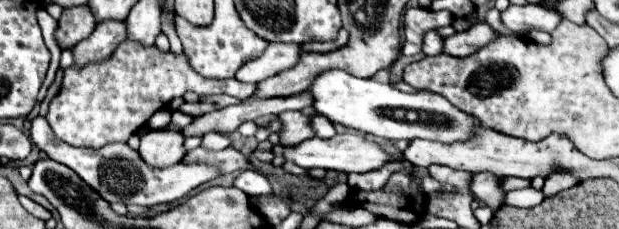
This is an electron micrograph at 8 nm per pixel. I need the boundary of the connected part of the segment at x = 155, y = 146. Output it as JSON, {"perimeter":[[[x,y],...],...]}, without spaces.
{"perimeter":[[[169,123],[163,129],[149,129],[141,135],[141,157],[153,167],[169,167],[185,157],[183,129]]]}

